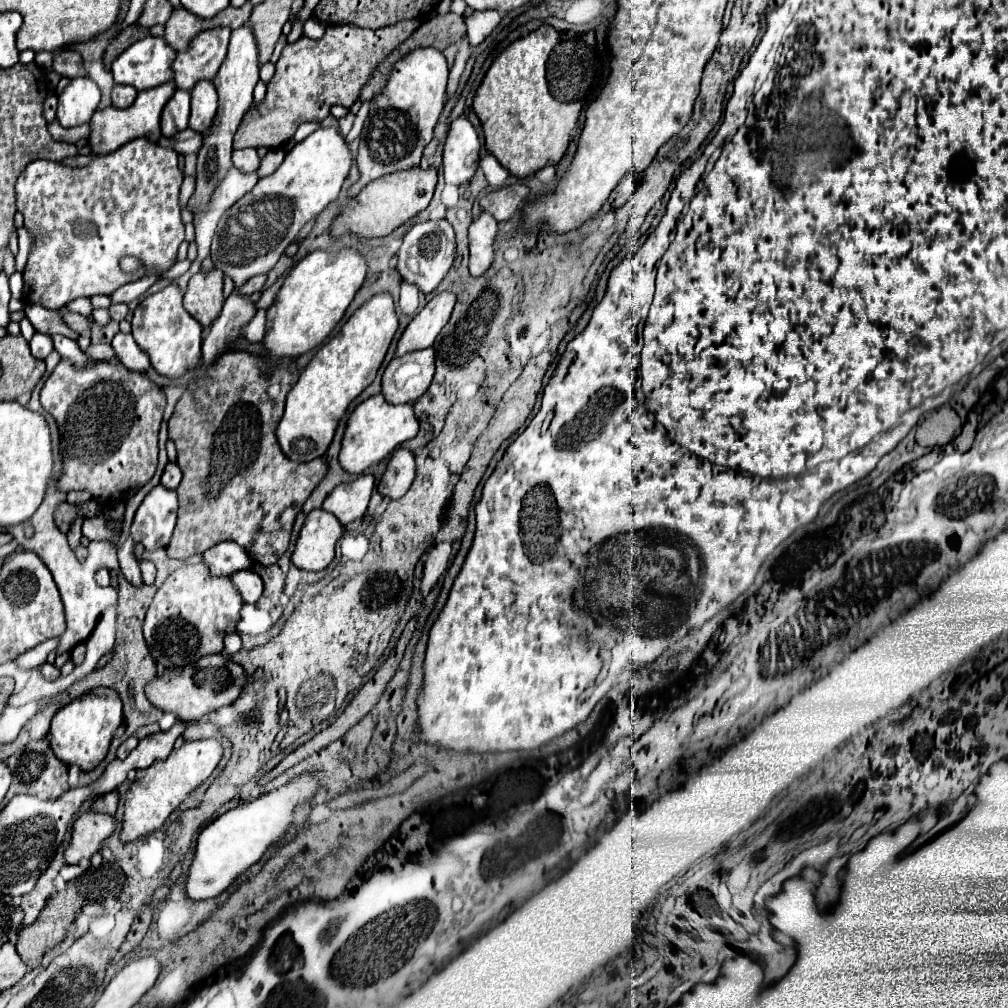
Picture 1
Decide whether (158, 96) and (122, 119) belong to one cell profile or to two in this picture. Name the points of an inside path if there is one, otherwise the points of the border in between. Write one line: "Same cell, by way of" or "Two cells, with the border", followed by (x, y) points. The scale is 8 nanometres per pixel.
Same cell, by way of (152, 109)

